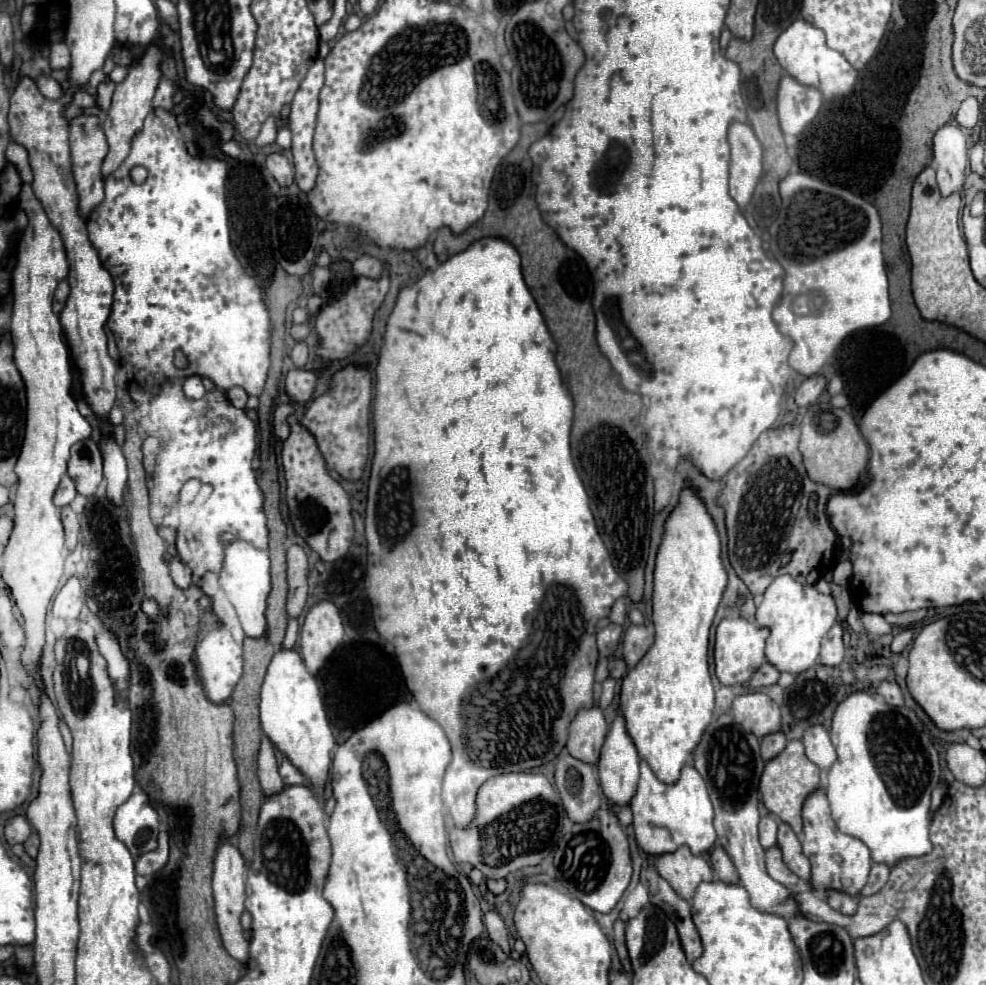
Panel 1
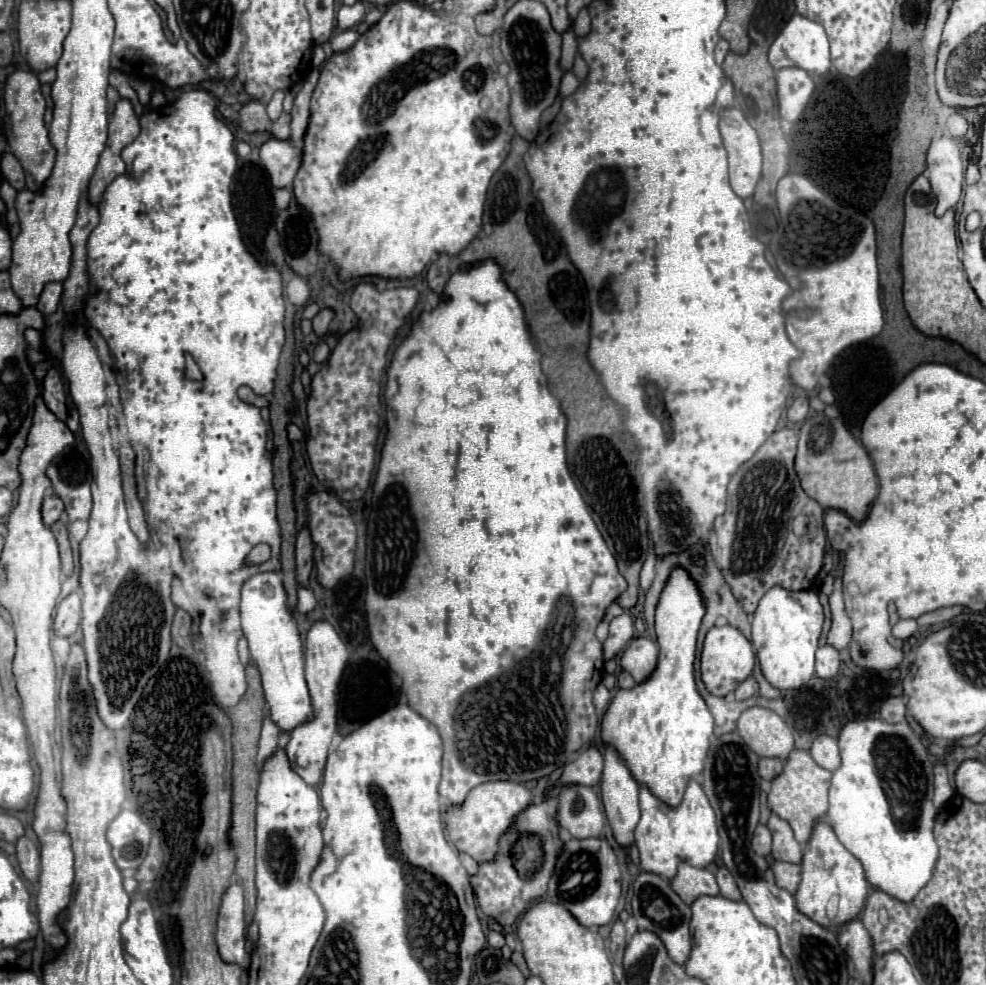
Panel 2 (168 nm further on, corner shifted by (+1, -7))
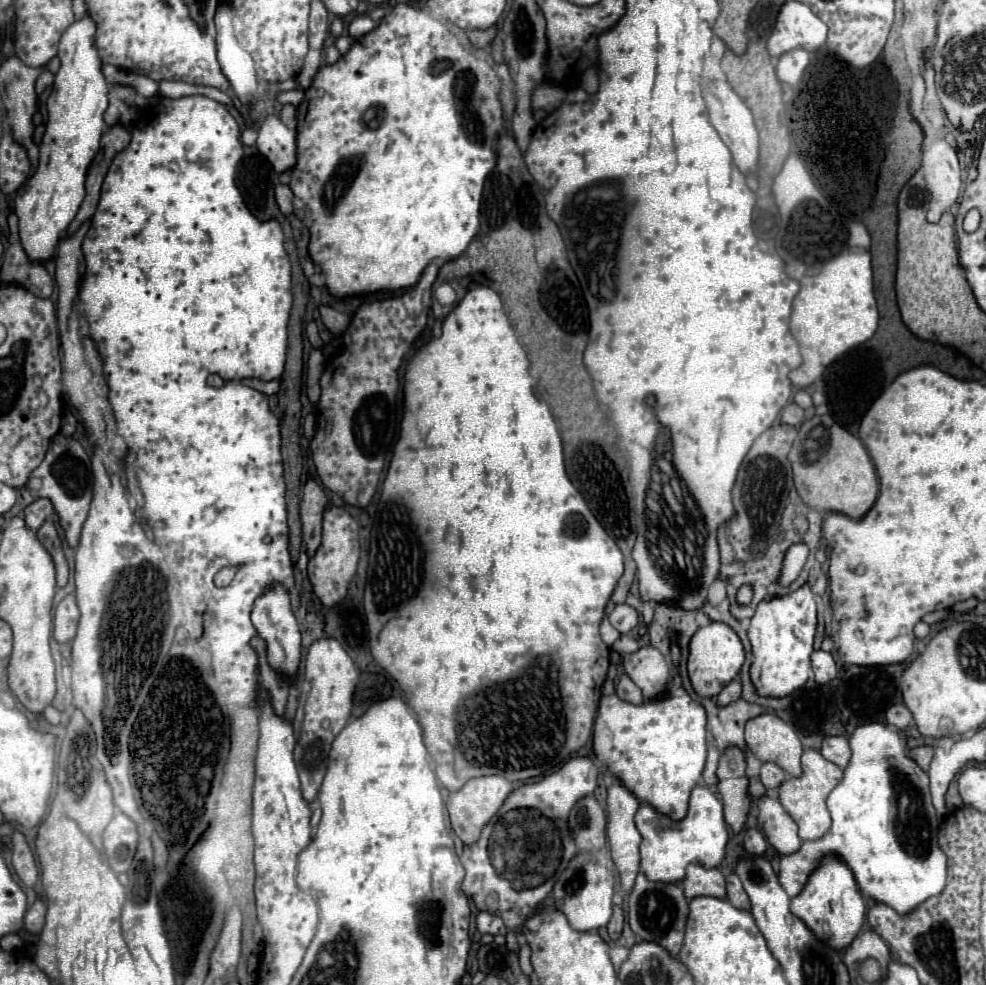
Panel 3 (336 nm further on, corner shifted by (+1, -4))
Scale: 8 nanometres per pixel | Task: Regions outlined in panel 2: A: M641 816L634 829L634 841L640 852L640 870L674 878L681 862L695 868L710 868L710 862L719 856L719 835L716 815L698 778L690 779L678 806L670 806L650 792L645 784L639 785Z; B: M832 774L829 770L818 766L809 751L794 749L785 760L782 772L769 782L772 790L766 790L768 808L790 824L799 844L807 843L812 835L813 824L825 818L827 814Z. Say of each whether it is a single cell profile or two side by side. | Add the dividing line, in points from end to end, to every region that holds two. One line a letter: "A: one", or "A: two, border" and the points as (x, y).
A: one
B: one

